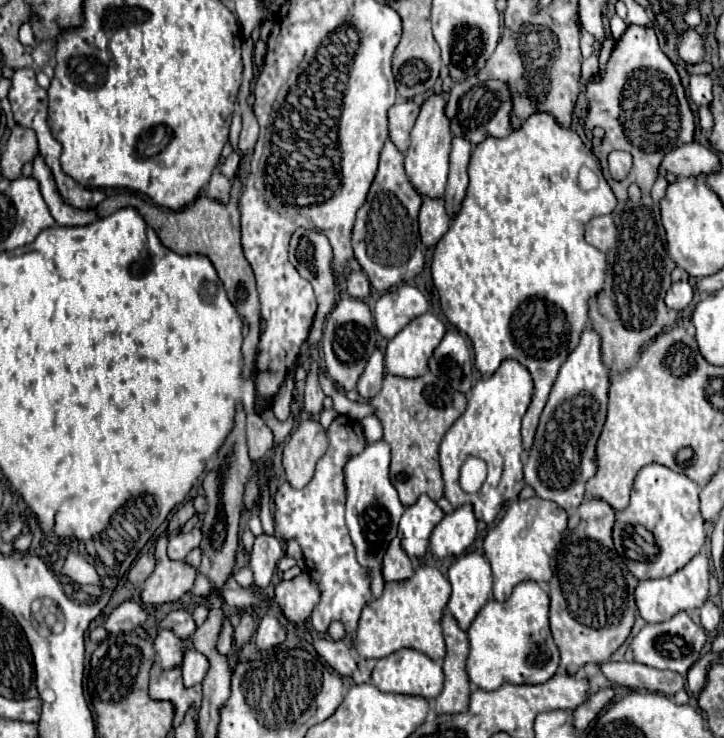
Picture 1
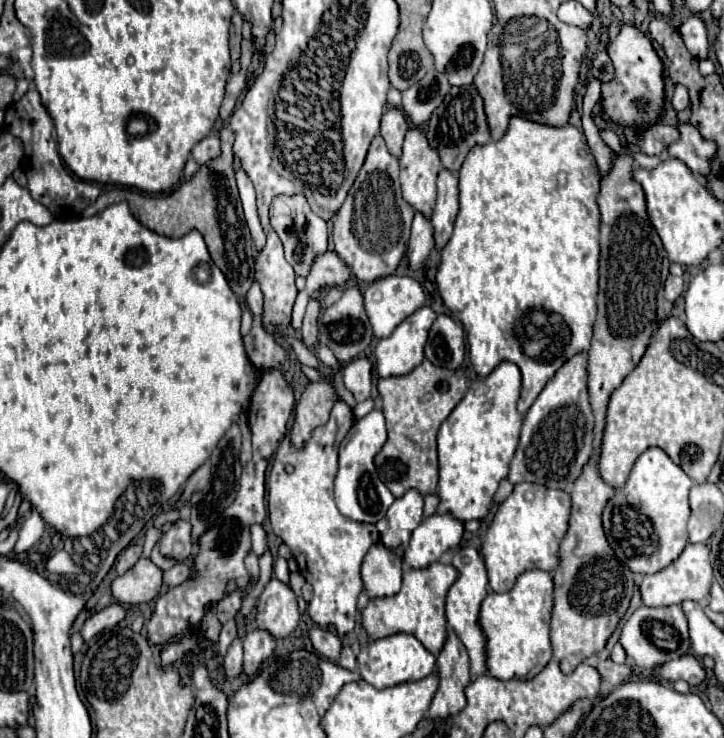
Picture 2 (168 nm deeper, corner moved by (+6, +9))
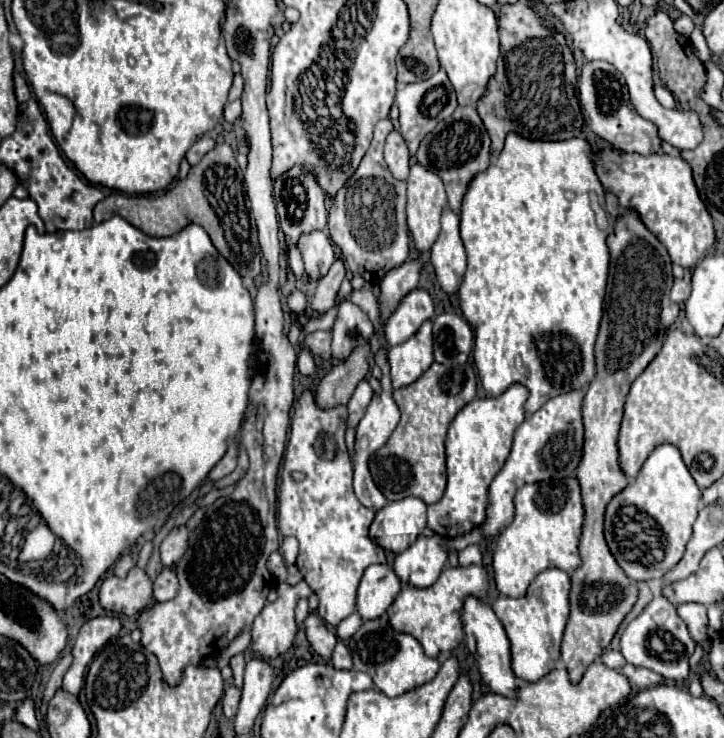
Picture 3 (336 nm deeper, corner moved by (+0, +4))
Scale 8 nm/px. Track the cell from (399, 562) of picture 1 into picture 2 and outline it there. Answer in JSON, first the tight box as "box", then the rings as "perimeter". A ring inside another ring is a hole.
{"box":[360,545,402,599],"perimeter":[[[374,545],[364,557],[360,575],[370,599],[396,595],[402,585],[402,559],[384,545]]]}

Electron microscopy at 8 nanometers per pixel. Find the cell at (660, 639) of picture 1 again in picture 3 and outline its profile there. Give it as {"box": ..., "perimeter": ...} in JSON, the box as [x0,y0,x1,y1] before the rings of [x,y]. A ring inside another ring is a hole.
{"box":[620,596,696,680],"perimeter":[[[656,596],[644,608],[644,612],[626,626],[620,642],[622,642],[620,652],[624,654],[626,662],[630,662],[634,666],[644,666],[668,680],[684,680],[688,676],[688,672],[690,672],[688,660],[696,648],[696,642],[688,634],[688,626],[678,616],[676,606],[670,604],[662,596]]]}

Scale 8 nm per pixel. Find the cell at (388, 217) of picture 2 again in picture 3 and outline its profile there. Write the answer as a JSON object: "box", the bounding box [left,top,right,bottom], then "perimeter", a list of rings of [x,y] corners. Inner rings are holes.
{"box":[328,118,410,282],"perimeter":[[[386,118],[376,124],[374,140],[346,188],[332,200],[328,228],[332,242],[342,250],[350,276],[380,282],[388,270],[400,266],[410,252],[410,230],[406,224],[406,182],[396,180],[384,162],[384,138],[392,130]]]}

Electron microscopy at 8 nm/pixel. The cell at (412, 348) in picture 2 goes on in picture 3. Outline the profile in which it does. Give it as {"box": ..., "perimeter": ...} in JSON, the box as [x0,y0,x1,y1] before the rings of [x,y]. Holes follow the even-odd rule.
{"box":[388,320,434,390],"perimeter":[[[426,320],[404,344],[390,348],[388,362],[394,390],[418,380],[418,376],[434,362],[432,322]]]}

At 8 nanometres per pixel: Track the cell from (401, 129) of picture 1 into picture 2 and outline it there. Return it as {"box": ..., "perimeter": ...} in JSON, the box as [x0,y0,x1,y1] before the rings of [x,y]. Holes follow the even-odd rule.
{"box":[380,109,410,159],"perimeter":[[[386,109],[386,113],[382,115],[382,125],[380,125],[380,135],[386,141],[388,151],[398,159],[402,155],[402,141],[406,131],[410,129],[408,119],[404,119],[404,113],[400,109]]]}

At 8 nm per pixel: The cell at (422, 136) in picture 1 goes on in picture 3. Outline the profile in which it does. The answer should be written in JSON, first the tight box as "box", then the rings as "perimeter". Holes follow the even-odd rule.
{"box":[408,164,446,252],"perimeter":[[[422,164],[410,166],[408,176],[408,228],[418,252],[430,250],[440,232],[440,214],[446,206],[444,184]]]}

